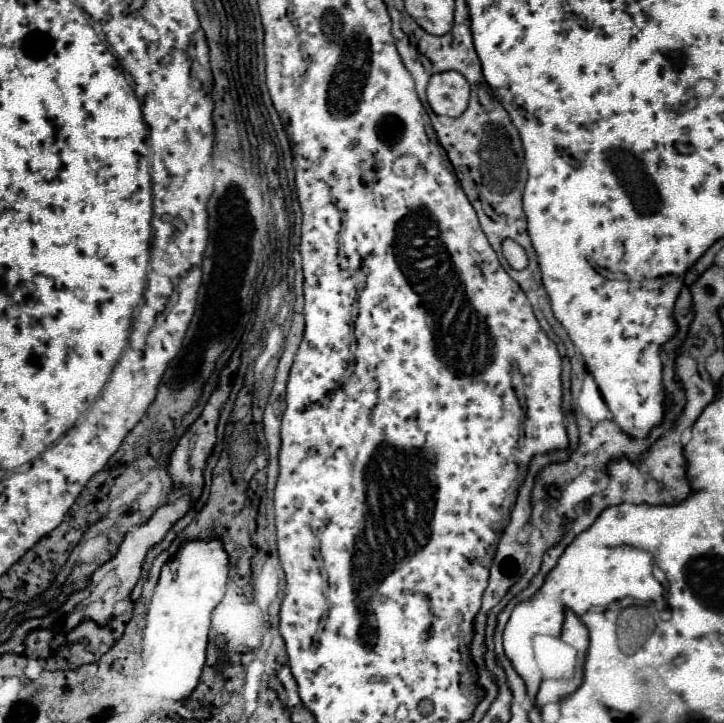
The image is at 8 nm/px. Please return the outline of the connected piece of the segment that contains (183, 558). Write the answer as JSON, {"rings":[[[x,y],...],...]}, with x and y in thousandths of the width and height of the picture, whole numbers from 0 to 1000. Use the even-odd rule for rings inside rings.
{"rings":[[[272,746],[264,751],[253,751],[253,757],[242,768],[242,773],[228,779],[228,784],[222,787],[220,806],[214,812],[214,820],[209,826],[203,851],[200,851],[203,862],[198,870],[198,889],[195,889],[198,920],[195,920],[192,931],[184,934],[184,939],[192,947],[192,956],[198,956],[198,950],[200,950],[209,961],[228,967],[228,970],[253,970],[253,967],[258,967],[258,961],[267,959],[267,953],[275,945],[278,925],[283,920],[291,845],[311,823],[314,795],[316,795],[316,773],[314,773],[314,765],[302,746],[291,746],[291,748]]]}

